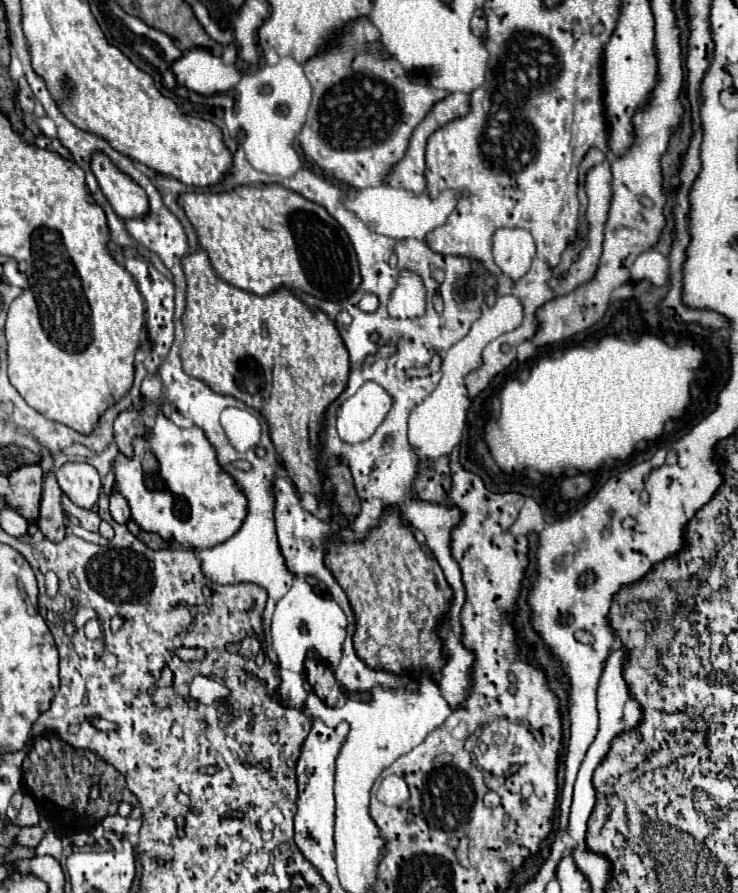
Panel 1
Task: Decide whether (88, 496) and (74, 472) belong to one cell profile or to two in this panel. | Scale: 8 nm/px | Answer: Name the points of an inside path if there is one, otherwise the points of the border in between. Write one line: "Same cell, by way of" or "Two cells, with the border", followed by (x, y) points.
Same cell, by way of (81, 493)

